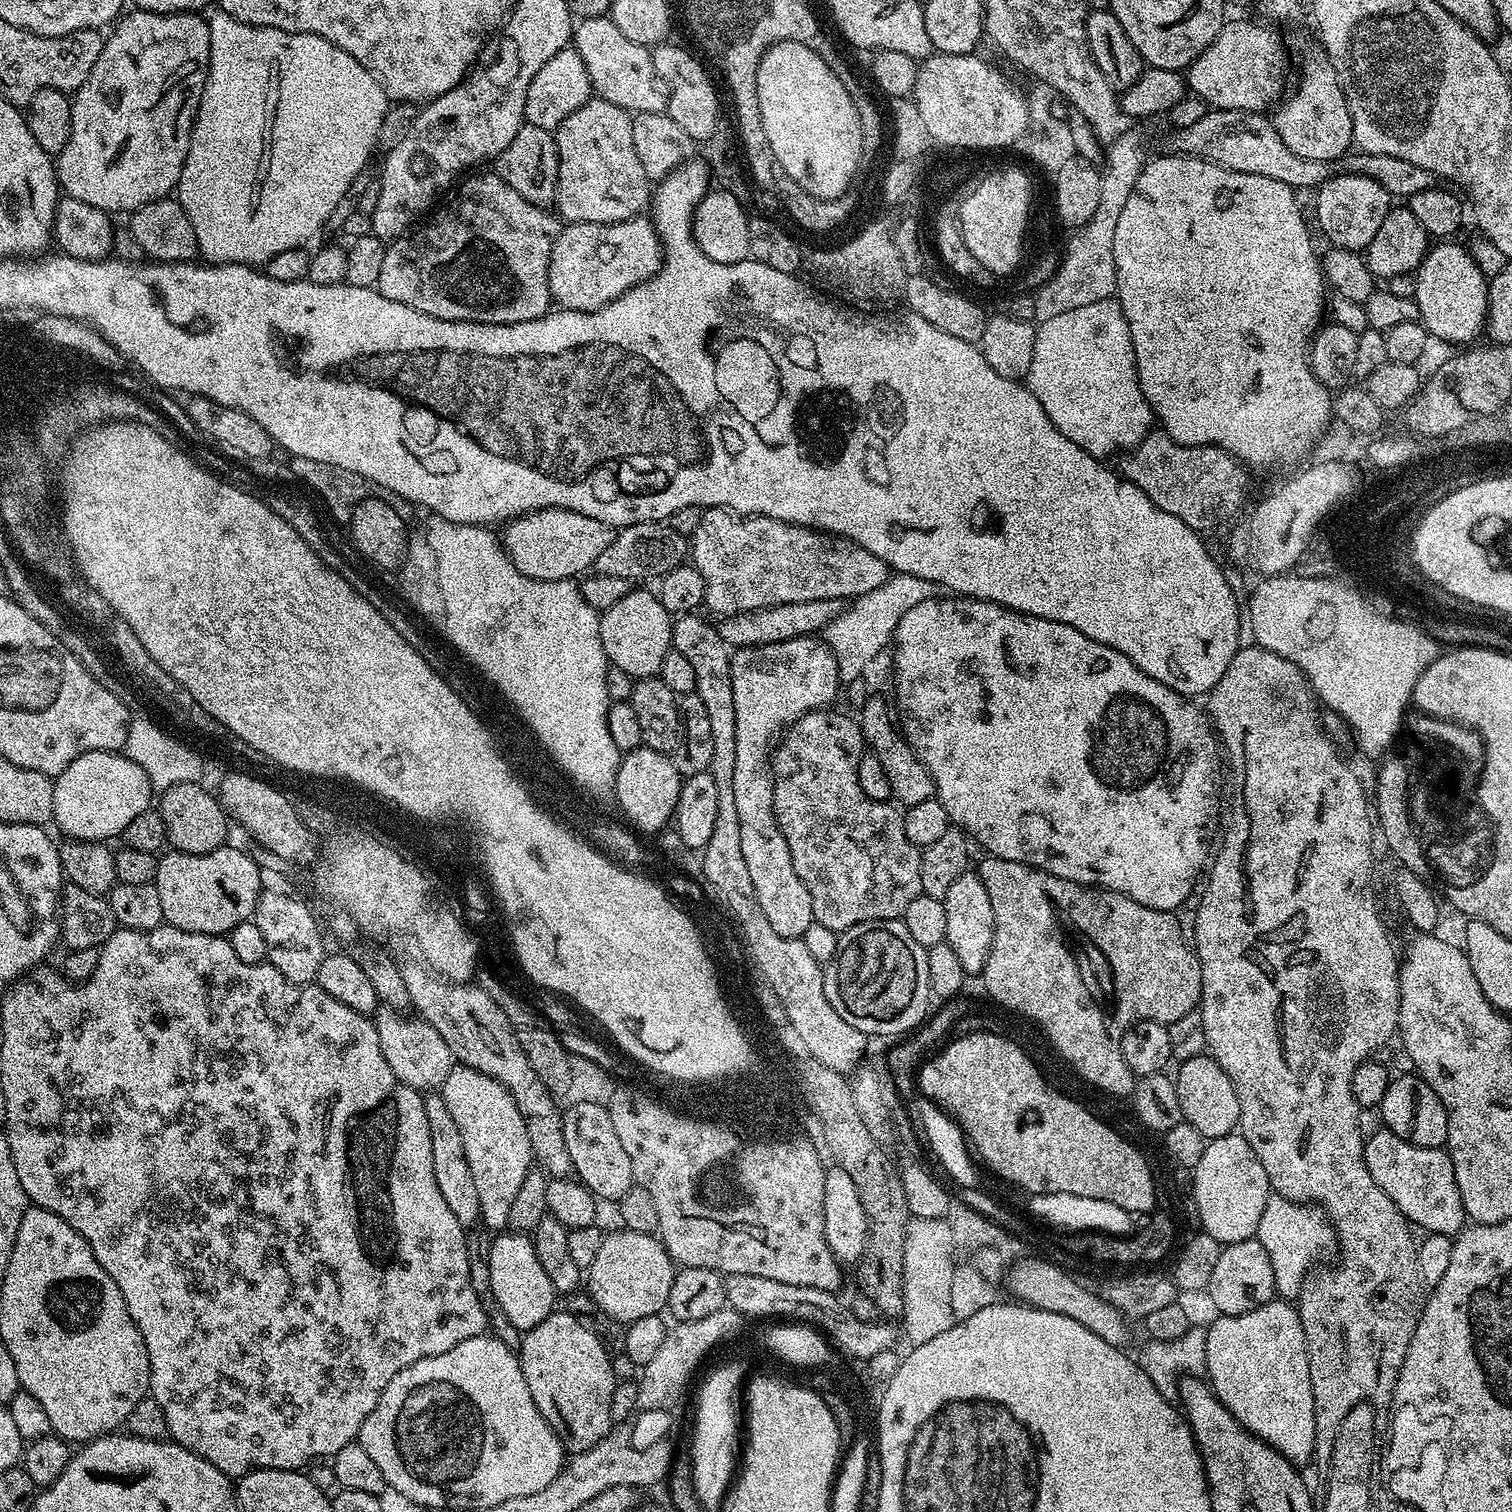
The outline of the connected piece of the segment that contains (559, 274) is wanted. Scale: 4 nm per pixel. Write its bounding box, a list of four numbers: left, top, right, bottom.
[546,218,662,312]

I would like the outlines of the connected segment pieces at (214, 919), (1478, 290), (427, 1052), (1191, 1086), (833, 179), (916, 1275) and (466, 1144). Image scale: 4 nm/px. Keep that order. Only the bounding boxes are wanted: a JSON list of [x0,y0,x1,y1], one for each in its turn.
[[154,847,262,936],[1414,242,1489,346],[374,1007,450,1090],[1174,1054,1240,1142],[757,43,866,201],[902,1217,956,1347],[438,1066,530,1219]]

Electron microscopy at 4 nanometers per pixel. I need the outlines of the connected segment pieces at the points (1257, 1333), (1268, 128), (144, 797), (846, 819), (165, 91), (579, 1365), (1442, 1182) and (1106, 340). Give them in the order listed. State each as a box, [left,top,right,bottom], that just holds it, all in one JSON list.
[[1205,1298,1317,1466],[1171,108,1430,198],[52,752,154,841],[770,710,921,934],[58,10,208,214],[518,1310,614,1453],[1364,1130,1465,1237],[1026,298,1154,458]]

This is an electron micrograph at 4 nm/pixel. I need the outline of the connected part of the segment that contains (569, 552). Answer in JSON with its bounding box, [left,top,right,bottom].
[502,508,614,580]

